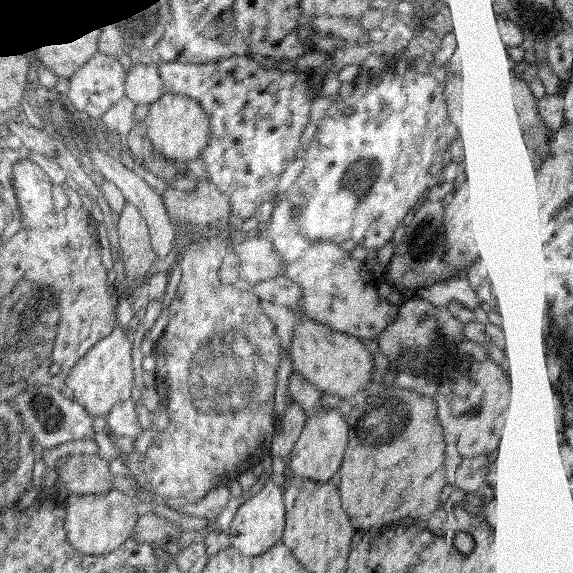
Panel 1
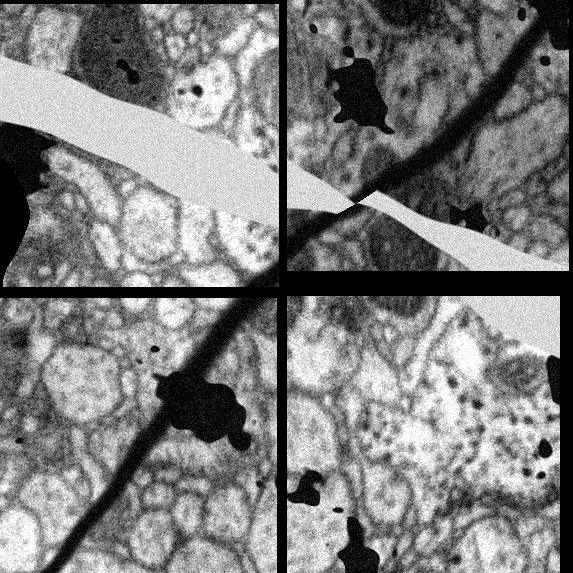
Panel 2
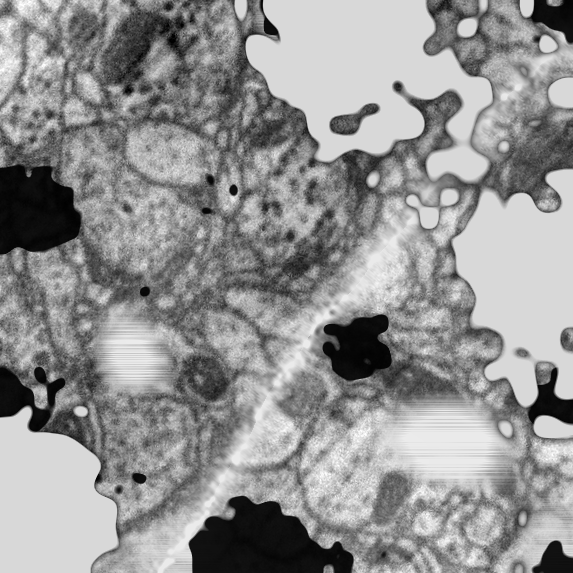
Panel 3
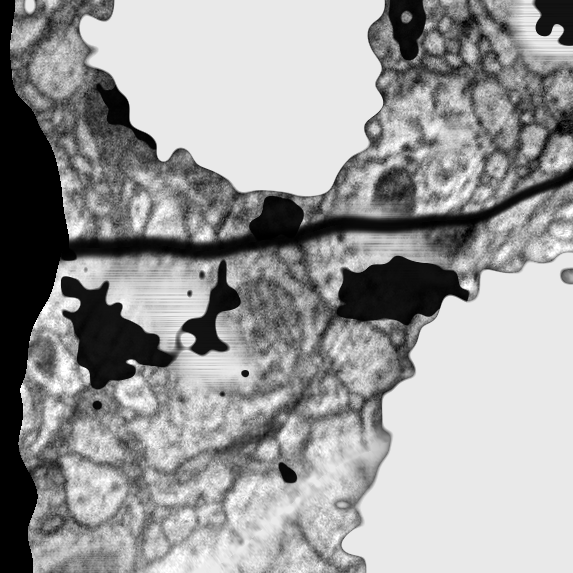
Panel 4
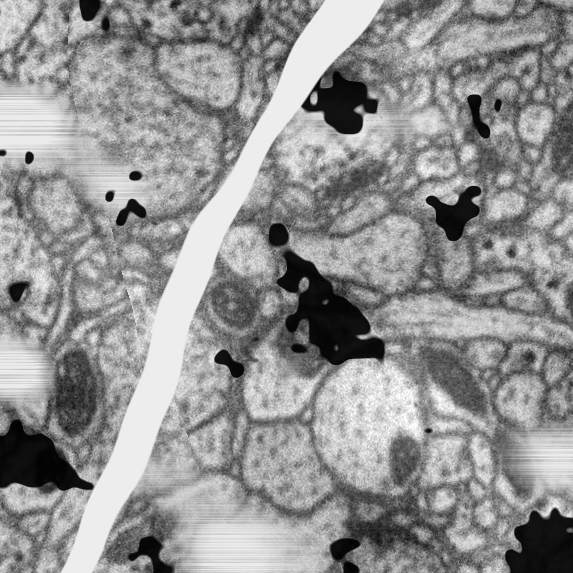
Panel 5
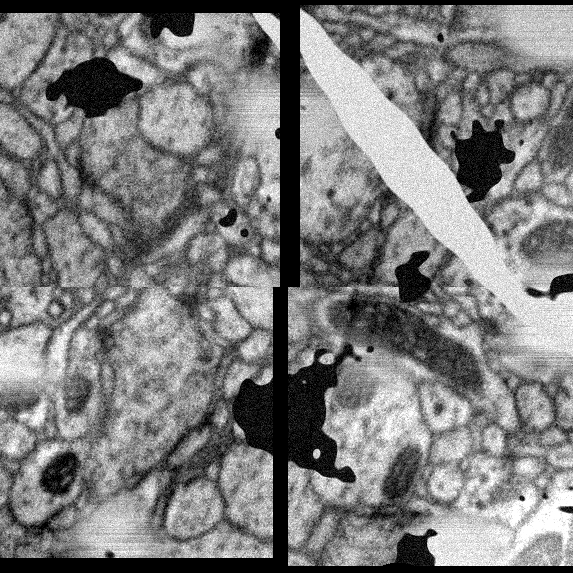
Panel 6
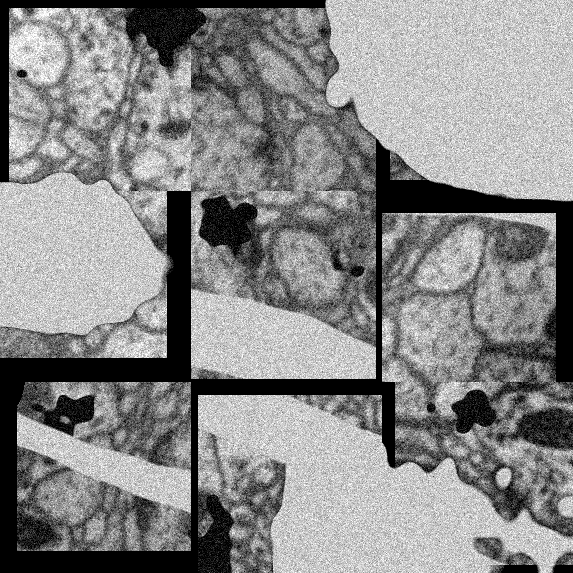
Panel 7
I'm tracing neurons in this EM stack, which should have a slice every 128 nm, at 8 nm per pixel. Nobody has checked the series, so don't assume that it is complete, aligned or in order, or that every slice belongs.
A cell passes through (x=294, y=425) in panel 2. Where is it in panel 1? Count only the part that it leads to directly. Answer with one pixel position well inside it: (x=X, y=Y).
(x=338, y=365)

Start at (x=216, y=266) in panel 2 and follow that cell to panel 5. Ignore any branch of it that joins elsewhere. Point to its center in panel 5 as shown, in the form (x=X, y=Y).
(x=384, y=256)

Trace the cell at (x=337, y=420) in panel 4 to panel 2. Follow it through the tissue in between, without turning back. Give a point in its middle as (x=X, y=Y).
(x=227, y=514)

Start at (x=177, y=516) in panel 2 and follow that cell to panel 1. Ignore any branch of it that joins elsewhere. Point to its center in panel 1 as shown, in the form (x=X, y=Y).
(x=282, y=446)

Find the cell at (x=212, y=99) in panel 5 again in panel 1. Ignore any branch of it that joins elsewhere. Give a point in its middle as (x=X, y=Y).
(x=177, y=127)

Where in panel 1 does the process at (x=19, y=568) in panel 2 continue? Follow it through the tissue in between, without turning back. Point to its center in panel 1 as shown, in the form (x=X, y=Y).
(x=98, y=524)

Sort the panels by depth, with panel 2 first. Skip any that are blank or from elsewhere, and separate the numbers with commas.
2, 4, 1, 7, 6, 3, 5

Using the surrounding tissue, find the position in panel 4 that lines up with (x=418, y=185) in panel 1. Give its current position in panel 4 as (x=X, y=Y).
(x=447, y=202)

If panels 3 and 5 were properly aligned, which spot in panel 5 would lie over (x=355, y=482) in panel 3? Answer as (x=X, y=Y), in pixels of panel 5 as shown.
(x=368, y=448)

